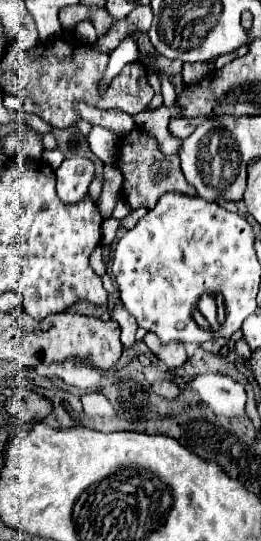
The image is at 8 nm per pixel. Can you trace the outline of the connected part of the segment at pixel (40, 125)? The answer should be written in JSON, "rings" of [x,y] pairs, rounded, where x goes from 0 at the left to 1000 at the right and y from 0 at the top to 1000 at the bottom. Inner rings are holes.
{"rings":[[[130,211],[100,213],[88,227],[103,233],[126,235],[153,248],[176,248],[199,240],[199,233],[192,229],[176,227],[153,216]]]}

